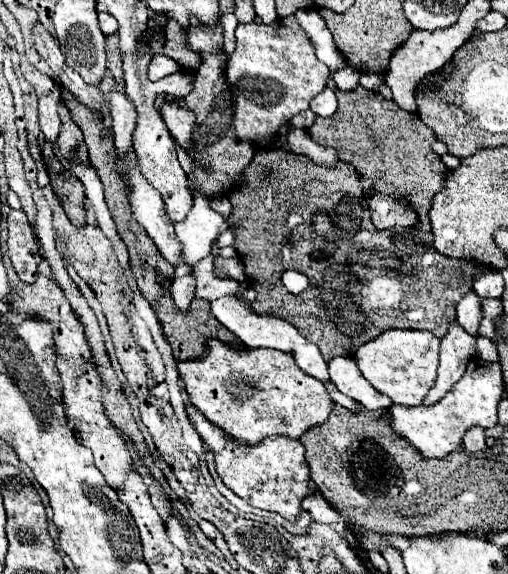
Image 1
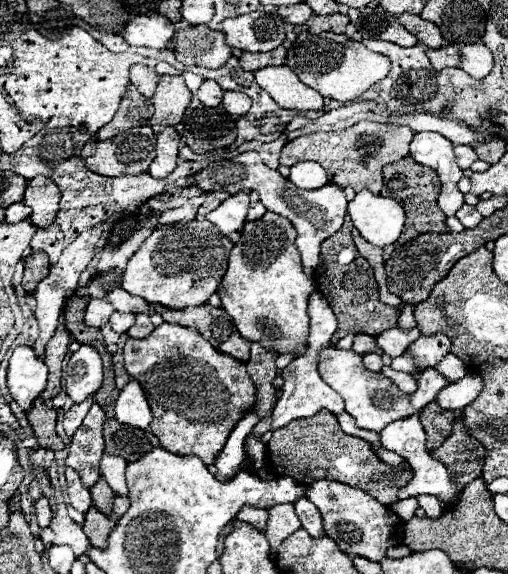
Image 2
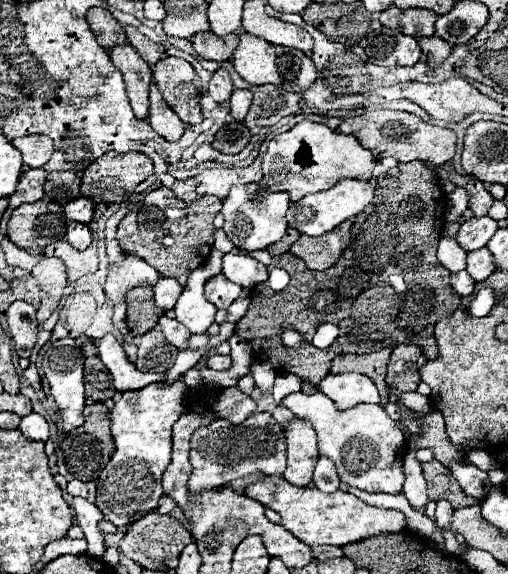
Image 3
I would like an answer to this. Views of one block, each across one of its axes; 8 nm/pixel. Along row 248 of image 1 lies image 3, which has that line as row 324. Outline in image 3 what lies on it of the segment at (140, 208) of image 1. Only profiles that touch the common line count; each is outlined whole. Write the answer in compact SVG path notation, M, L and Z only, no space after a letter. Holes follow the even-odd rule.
M162 316L162 318L158 320L158 326L156 326L156 328L160 328L160 330L164 332L166 340L168 340L172 346L176 346L178 350L186 350L186 348L188 348L190 332L188 332L188 328L184 328L180 322L176 322L174 318Z

